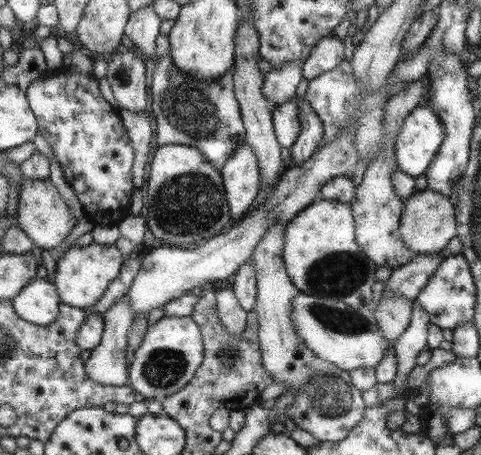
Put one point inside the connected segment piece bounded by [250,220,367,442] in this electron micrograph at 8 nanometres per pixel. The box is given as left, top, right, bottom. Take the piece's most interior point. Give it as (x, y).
(328, 405)

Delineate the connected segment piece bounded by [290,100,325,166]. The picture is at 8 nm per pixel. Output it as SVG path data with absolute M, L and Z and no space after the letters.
M306 100L300 102L301 134L290 149L295 166L301 166L319 150L324 140L324 123Z

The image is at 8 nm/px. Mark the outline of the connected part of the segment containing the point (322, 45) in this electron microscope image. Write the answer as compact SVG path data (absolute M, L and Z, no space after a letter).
M335 36L320 40L315 51L302 68L304 78L311 82L321 74L335 70L345 61L345 44Z

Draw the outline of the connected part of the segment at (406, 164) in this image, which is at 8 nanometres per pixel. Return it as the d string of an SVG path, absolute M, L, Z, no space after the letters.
M429 107L410 113L399 133L396 160L401 171L413 178L425 175L445 140L442 120Z

